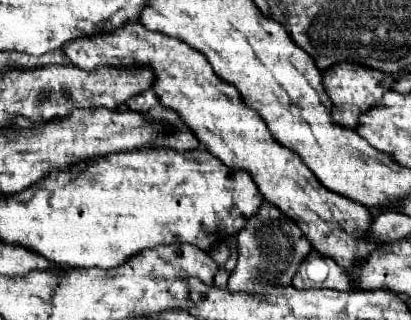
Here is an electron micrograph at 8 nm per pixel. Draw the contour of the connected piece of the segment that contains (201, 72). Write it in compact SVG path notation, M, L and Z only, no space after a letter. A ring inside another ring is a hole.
M125 22L113 34L77 38L61 50L81 70L95 70L97 66L149 66L155 72L153 90L157 98L163 106L181 114L189 128L195 130L201 148L215 154L225 166L249 172L263 198L293 218L309 236L311 246L319 254L331 256L343 270L351 270L365 254L377 248L377 244L363 240L365 230L373 222L369 208L327 190L293 150L273 138L265 120L243 102L237 88L221 80L207 58L189 44L161 32L149 32L139 22Z

